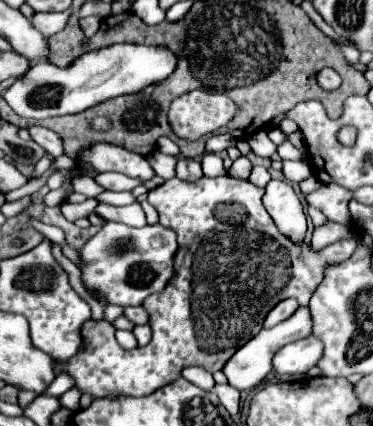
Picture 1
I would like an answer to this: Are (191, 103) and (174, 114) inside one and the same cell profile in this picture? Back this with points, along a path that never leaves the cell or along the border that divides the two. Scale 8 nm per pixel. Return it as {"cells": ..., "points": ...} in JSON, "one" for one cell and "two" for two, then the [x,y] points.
{"cells":"one","points":[[184,113]]}

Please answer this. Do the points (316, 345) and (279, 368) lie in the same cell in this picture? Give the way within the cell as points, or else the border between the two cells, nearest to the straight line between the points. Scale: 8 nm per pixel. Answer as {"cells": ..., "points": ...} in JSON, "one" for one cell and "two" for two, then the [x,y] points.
{"cells":"one","points":[[297,356]]}

